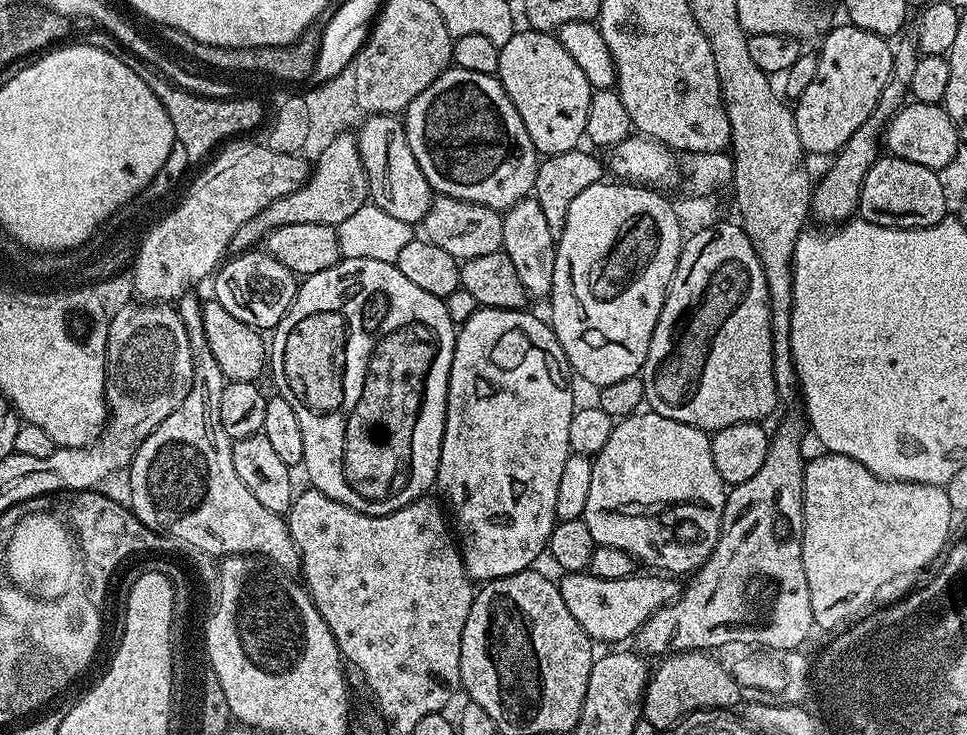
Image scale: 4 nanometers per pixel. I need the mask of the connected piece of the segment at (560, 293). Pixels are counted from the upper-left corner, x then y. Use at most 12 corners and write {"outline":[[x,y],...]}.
{"outline":[[582,190],[552,333],[600,389],[640,376],[681,247],[673,201]]}

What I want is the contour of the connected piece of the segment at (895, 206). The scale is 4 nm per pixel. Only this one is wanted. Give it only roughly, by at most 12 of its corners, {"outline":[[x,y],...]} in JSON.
{"outline":[[881,155],[862,182],[859,219],[887,228],[942,222],[935,168]]}

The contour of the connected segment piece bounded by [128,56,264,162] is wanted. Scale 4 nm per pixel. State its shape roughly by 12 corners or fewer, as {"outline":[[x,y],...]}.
{"outline":[[136,56],[189,161],[203,161],[264,120],[256,100],[180,88]]}

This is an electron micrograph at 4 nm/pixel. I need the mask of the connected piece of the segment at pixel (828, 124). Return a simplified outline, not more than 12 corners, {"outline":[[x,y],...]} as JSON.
{"outline":[[844,22],[794,104],[805,153],[840,151],[892,77],[893,45]]}

